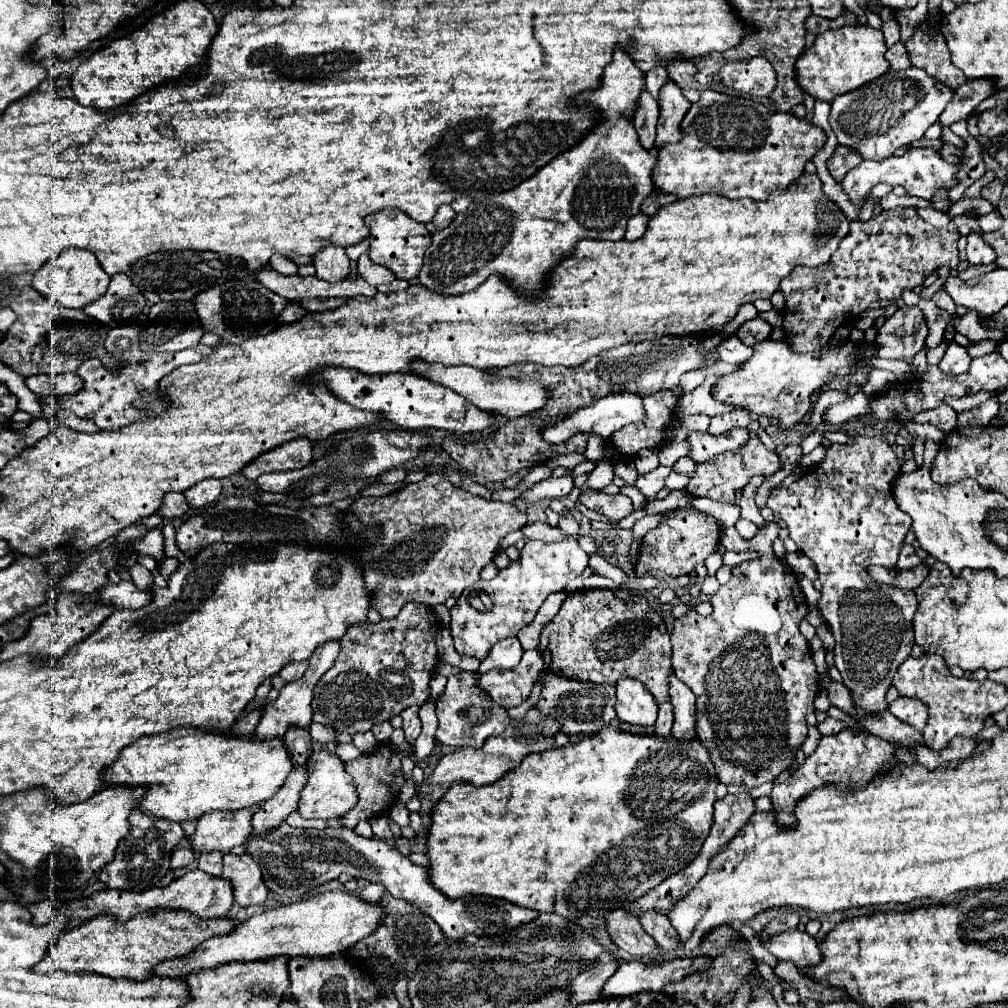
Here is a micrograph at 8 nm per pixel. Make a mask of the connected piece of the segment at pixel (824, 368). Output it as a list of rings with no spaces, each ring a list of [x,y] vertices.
[[[761,341],[753,345],[753,355],[743,361],[733,373],[721,375],[711,389],[711,395],[727,405],[739,405],[757,415],[769,415],[783,421],[781,429],[789,429],[809,411],[809,395],[829,381],[829,375],[847,375],[855,367],[857,353],[851,343],[839,349],[825,351],[819,359],[817,353],[793,353],[783,341]]]

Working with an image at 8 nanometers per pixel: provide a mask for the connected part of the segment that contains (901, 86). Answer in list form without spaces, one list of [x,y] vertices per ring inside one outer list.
[[[909,67],[907,77],[887,71],[885,75],[865,83],[865,87],[833,99],[829,121],[841,145],[853,147],[863,155],[863,159],[883,161],[891,157],[897,147],[919,141],[927,127],[939,119],[953,95],[955,89],[933,79],[923,69]]]

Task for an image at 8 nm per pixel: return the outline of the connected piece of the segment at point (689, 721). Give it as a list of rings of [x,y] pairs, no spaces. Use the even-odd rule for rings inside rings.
[[[675,673],[669,675],[669,697],[675,707],[673,735],[677,739],[695,737],[695,695],[683,681],[675,677]]]

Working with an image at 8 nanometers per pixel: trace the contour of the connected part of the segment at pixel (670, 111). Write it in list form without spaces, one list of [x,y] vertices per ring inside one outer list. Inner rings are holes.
[[[667,79],[667,83],[661,87],[659,103],[661,103],[661,115],[659,115],[659,123],[657,123],[655,147],[661,147],[663,143],[675,143],[677,139],[681,139],[679,123],[681,123],[685,111],[689,111],[689,107],[691,107],[691,103],[685,99],[681,87],[677,87],[677,83],[673,83],[671,79]]]

